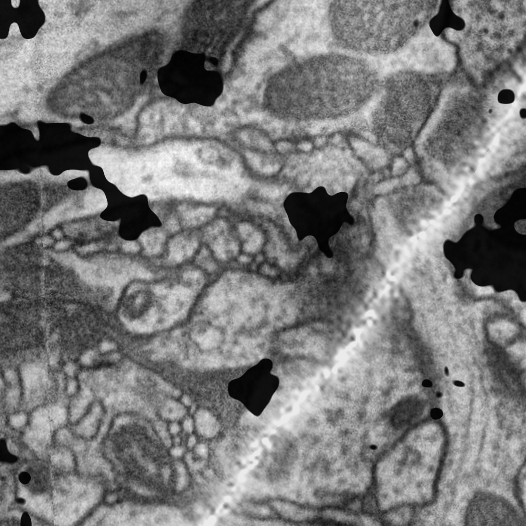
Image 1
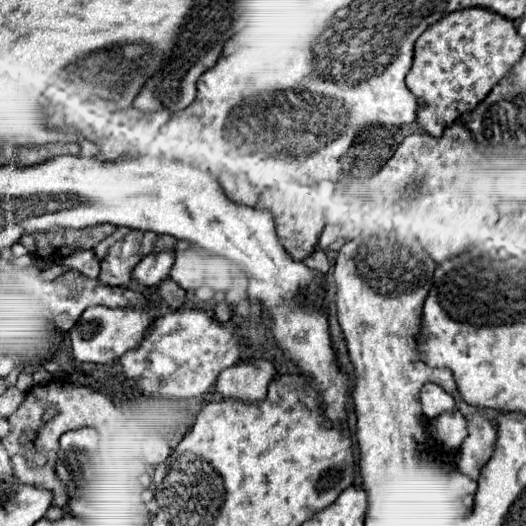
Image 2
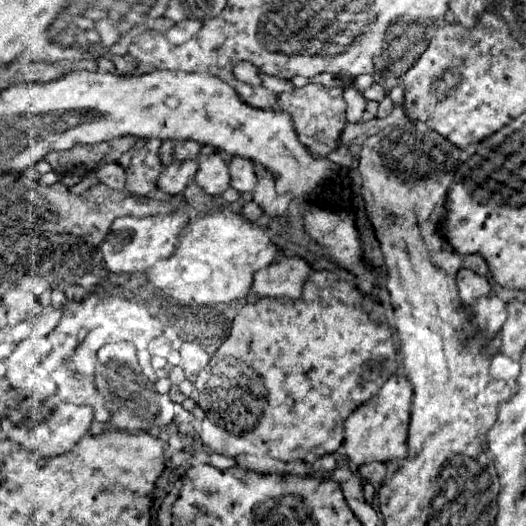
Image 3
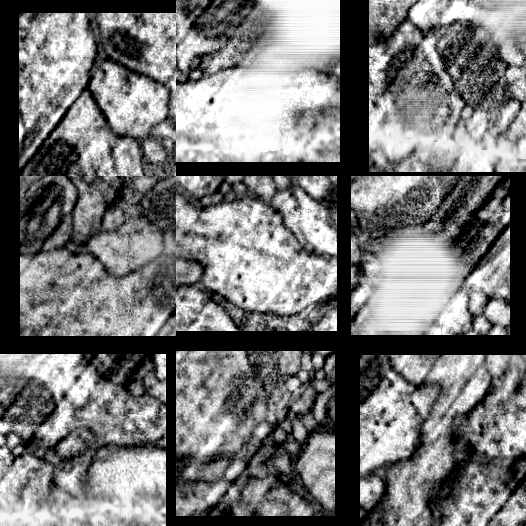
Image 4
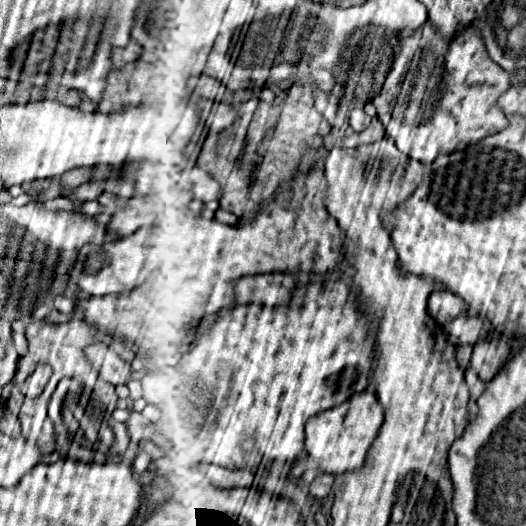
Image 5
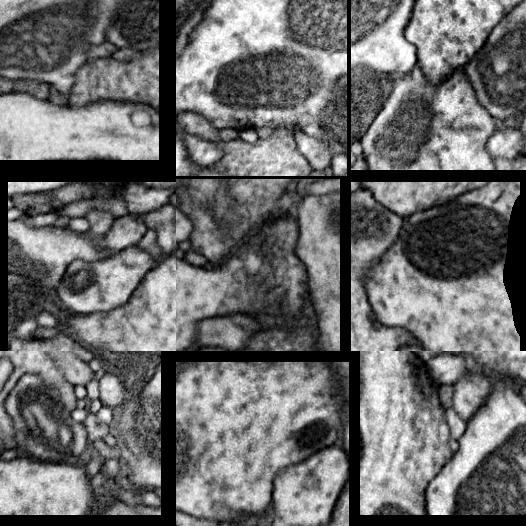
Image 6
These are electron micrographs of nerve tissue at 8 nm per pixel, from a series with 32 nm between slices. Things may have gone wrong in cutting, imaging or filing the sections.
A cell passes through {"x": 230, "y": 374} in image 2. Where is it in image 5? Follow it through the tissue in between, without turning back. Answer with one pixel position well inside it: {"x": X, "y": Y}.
{"x": 268, "y": 289}

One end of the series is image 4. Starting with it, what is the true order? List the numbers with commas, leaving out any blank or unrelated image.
4, 5, 6, 1, 3, 2

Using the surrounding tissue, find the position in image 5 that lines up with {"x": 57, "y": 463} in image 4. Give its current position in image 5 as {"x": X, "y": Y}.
{"x": 226, "y": 107}

